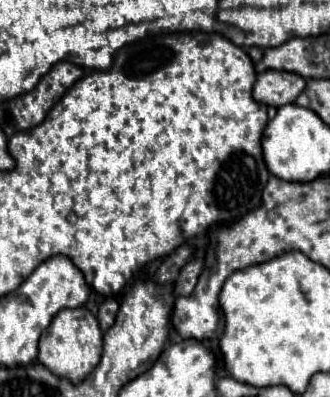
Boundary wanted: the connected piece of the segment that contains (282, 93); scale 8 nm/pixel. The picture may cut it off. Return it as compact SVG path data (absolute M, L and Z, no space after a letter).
M263 71L257 75L255 87L253 87L253 99L263 105L281 107L281 105L293 103L303 89L305 89L305 79L297 73Z

